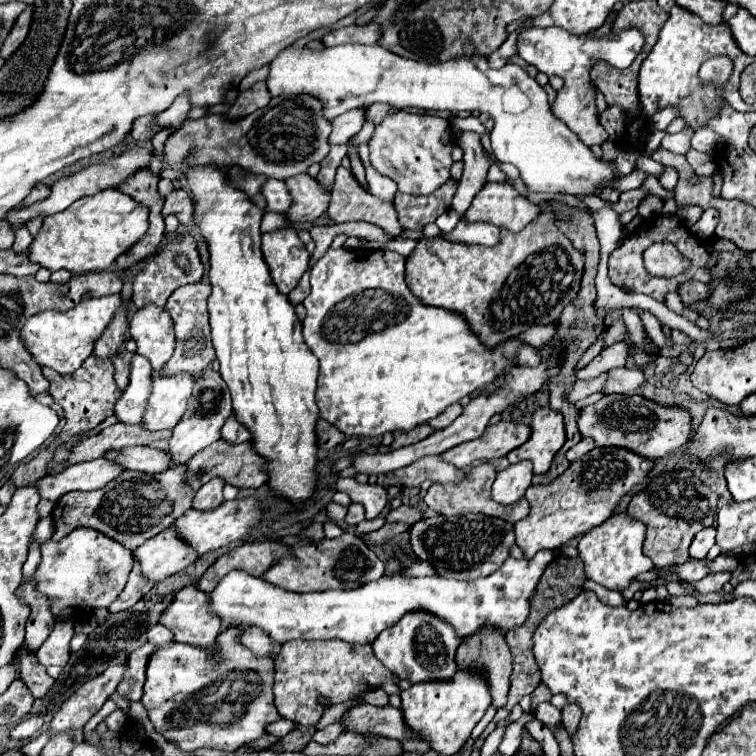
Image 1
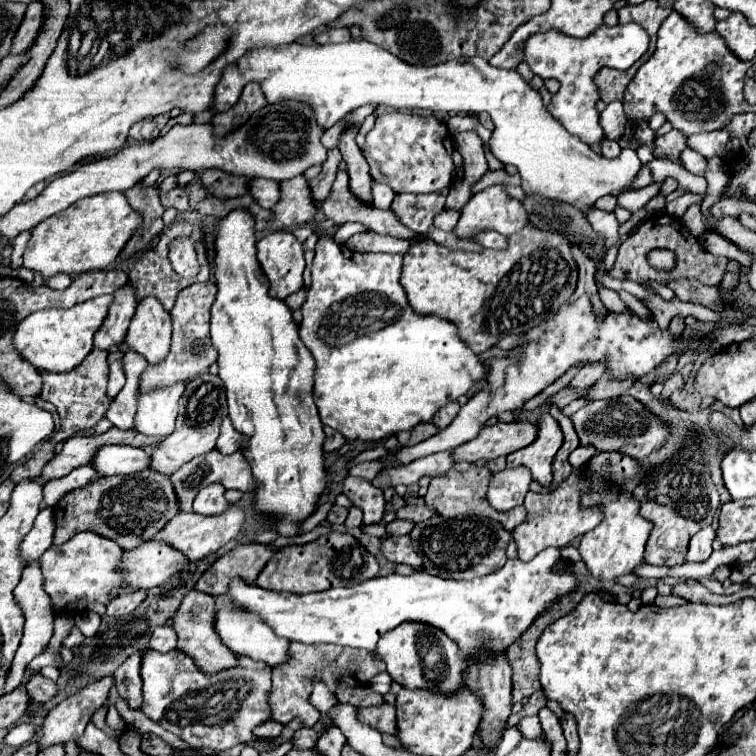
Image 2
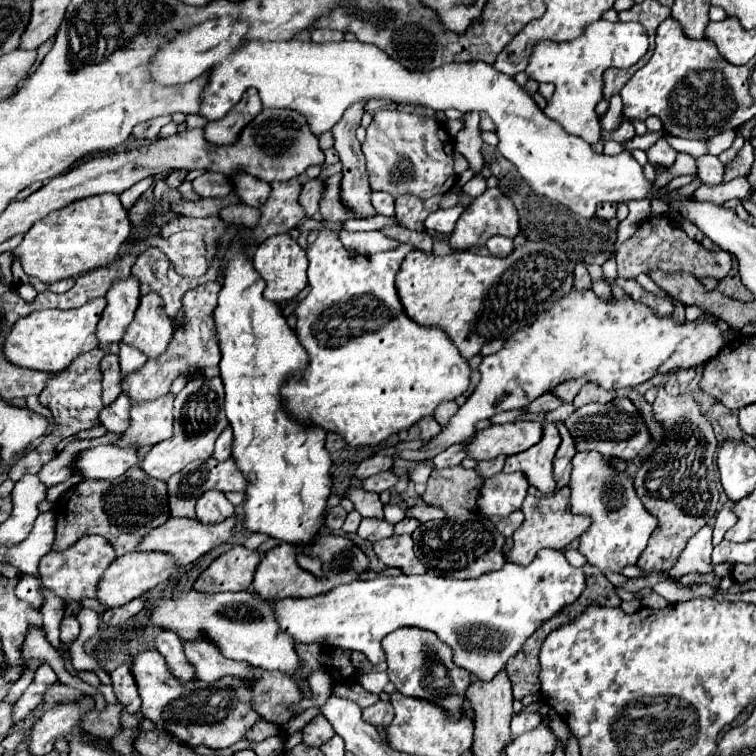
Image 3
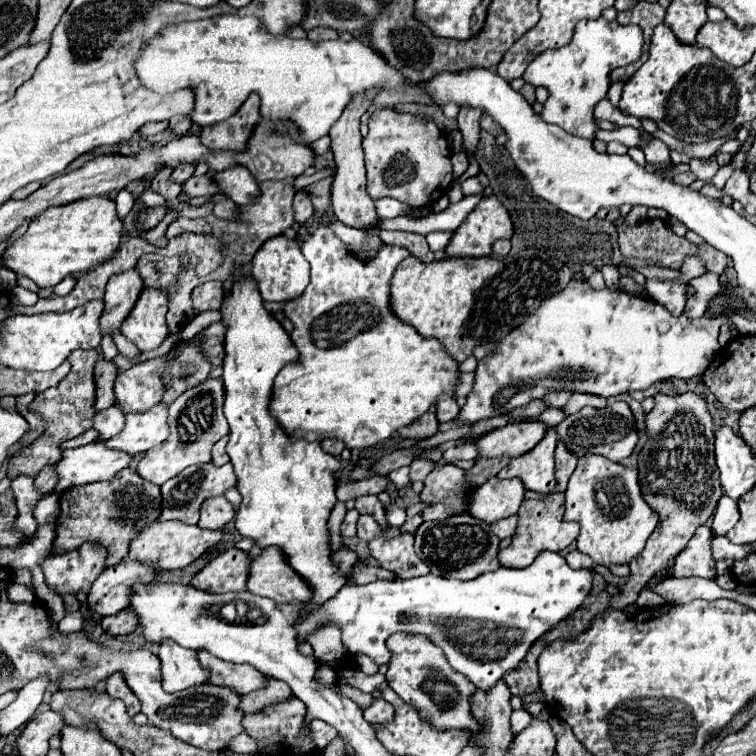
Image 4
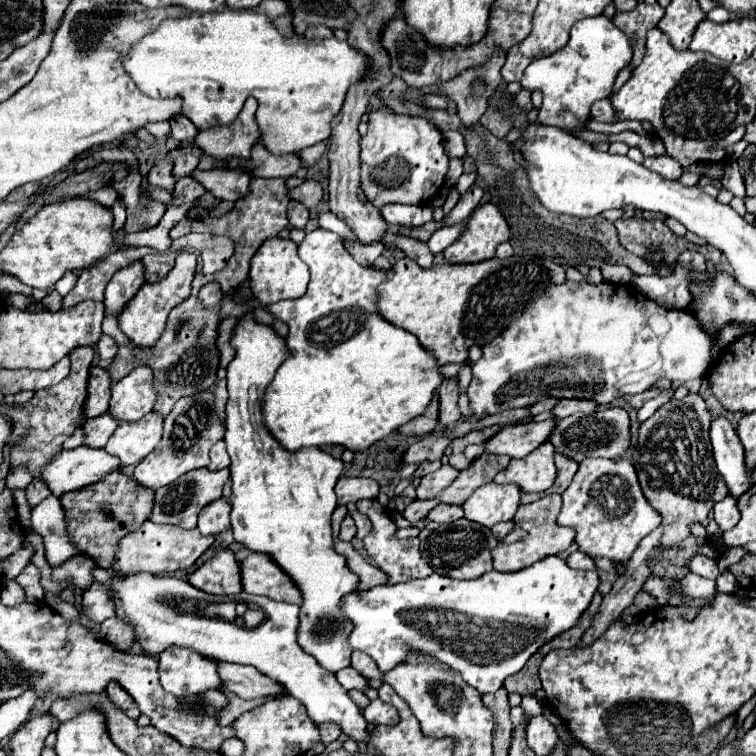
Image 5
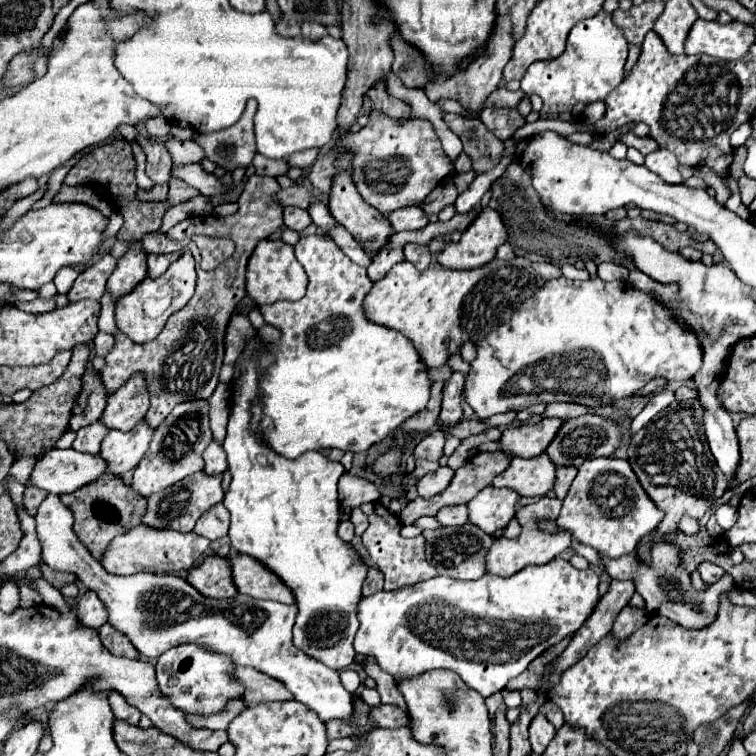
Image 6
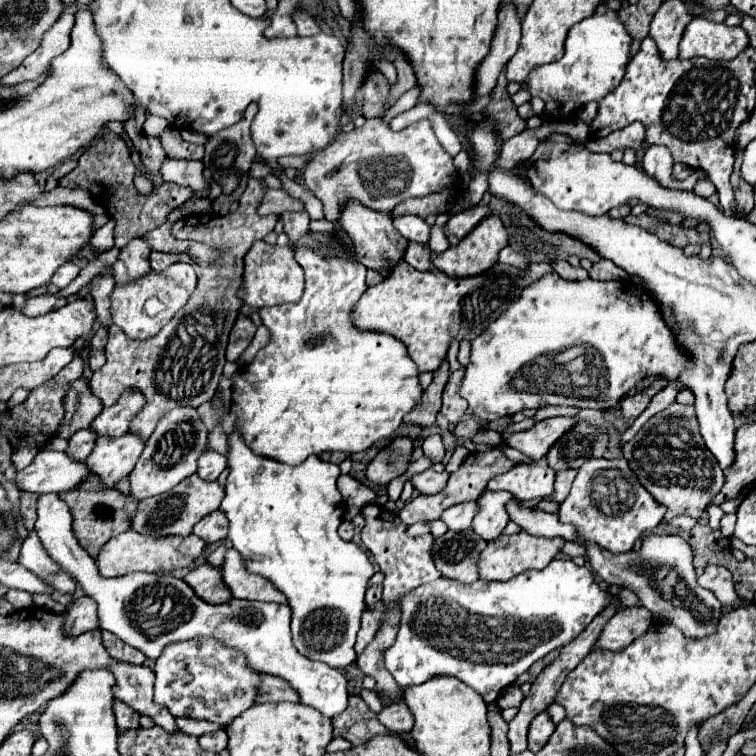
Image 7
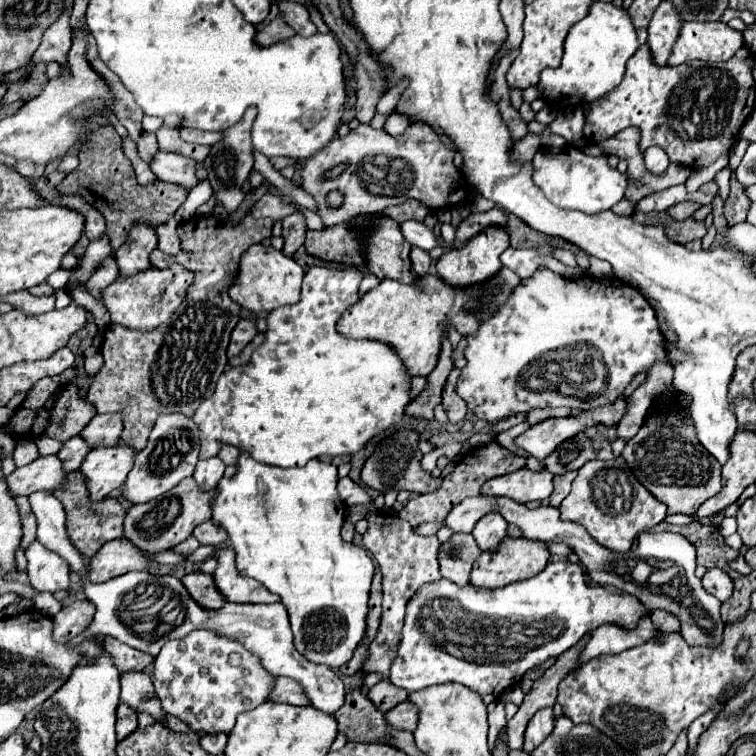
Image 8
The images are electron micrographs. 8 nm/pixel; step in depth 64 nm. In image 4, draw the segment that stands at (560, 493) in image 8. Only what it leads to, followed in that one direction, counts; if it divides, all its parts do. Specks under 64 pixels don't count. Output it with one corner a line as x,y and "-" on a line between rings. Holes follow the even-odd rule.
558,444
556,448
556,480
558,480
558,486
556,486
556,492
564,492
566,490
566,484
576,468
576,456
572,456
572,452
568,452
568,448
564,448
564,444

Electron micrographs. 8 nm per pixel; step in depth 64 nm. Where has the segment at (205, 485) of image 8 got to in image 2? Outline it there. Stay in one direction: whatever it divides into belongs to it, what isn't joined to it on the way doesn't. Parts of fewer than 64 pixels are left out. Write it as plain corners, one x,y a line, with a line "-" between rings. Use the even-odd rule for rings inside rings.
224,420
222,422
222,432
220,432
220,438
216,442
216,448
224,454
232,454
240,448
244,436
240,436
240,432
236,432
236,428
232,428
232,420

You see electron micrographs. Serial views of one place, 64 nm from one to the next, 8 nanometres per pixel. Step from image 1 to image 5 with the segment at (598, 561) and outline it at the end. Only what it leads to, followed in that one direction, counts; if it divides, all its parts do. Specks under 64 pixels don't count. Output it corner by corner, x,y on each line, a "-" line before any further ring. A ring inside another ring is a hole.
582,460
572,484
566,488
562,498
564,504
558,522
562,526
572,526
576,530
576,544
580,552
588,556
606,554
602,558
608,558
616,564
626,564
640,546
642,538
656,530
662,520
660,514
644,498
636,470
628,460
-
616,478
620,478
620,482

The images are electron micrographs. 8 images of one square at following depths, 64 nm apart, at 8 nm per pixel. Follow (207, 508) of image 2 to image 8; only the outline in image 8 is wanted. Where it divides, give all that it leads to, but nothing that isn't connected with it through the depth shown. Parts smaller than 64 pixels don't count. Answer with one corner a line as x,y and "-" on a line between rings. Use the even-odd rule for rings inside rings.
206,520
204,524
196,526
194,536
200,540
200,544
212,544
212,546
218,546
228,538
224,528
220,528
218,524
212,524
212,520

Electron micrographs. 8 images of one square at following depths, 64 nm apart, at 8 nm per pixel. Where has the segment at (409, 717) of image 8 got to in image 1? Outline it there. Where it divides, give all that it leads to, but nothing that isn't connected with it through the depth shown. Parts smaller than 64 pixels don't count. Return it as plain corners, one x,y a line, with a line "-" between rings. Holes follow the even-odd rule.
358,704
352,706
342,714
340,720
344,730
352,730
358,734
376,734
384,738
394,740
416,740
416,732
408,730
408,724
404,724
402,710
394,706
370,706
370,704

